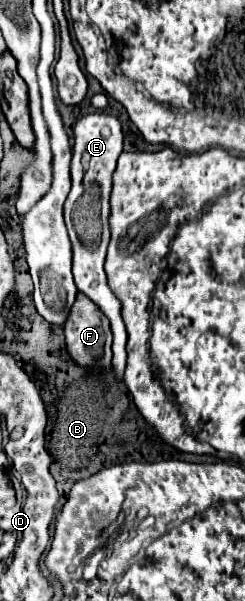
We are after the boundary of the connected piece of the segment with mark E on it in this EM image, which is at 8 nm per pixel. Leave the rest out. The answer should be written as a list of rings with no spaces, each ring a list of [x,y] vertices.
[[[96,111],[90,115],[84,115],[74,125],[74,157],[72,157],[72,191],[64,203],[64,219],[72,241],[74,251],[74,281],[82,295],[86,295],[110,321],[112,333],[114,333],[114,373],[120,381],[126,369],[126,329],[120,315],[120,301],[116,295],[110,293],[110,287],[106,285],[106,273],[104,273],[104,259],[106,259],[106,247],[110,241],[110,229],[108,229],[108,199],[112,191],[112,173],[116,169],[116,159],[122,153],[122,127],[120,121],[114,115],[108,115],[104,111]]]

